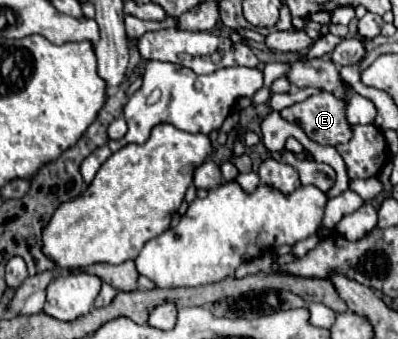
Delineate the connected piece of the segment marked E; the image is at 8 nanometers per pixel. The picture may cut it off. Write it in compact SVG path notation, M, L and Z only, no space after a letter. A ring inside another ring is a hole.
M321 92L283 108L279 114L287 122L297 124L313 142L337 146L351 140L351 124L345 118L345 110L347 98Z

